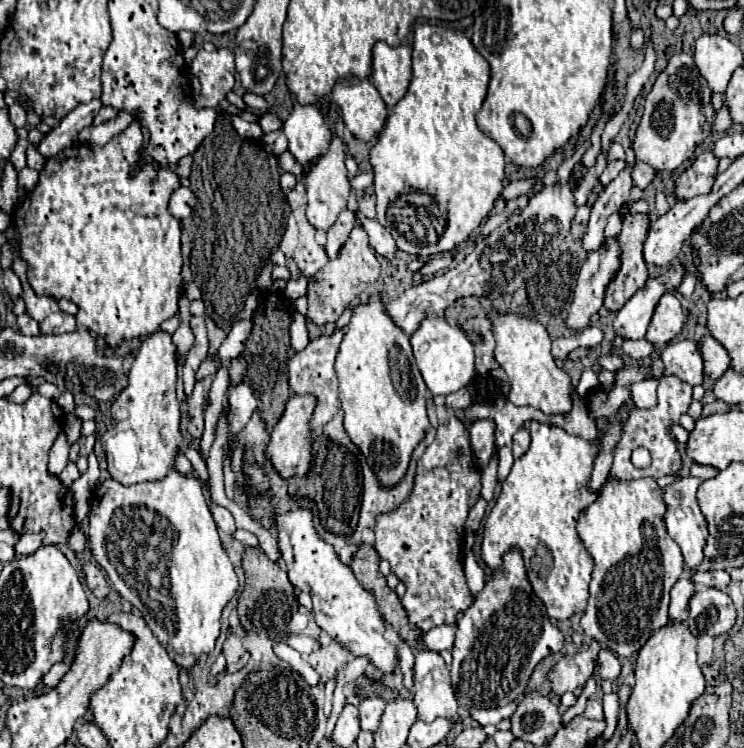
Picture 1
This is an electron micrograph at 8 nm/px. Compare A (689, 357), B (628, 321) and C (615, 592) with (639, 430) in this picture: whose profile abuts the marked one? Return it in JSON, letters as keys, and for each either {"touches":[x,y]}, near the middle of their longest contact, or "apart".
{"A":{"touches":[679,379]},"B":"apart","C":{"touches":[632,479]}}

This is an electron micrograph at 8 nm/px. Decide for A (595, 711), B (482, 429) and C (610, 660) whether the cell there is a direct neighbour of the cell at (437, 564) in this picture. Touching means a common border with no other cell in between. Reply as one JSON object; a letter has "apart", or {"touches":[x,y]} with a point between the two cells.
{"A":"apart","B":{"touches":[472,452]},"C":"apart"}

